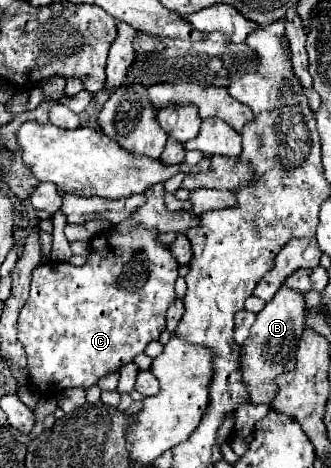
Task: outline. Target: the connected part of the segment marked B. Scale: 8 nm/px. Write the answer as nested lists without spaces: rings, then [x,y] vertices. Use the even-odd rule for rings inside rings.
[[[281,287],[277,291],[275,301],[269,301],[265,309],[257,313],[255,325],[241,347],[241,369],[251,395],[251,403],[269,405],[275,399],[277,393],[275,377],[281,375],[287,363],[295,357],[299,337],[305,329],[305,315],[307,315],[307,305],[303,293],[293,291],[289,287]]]

